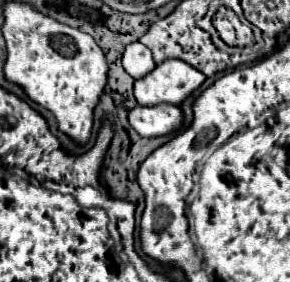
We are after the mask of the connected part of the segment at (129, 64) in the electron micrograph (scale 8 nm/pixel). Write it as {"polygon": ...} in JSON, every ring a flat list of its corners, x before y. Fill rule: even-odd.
{"polygon":[[135,41,131,45,127,45,125,53,123,53,123,67,125,71,133,77,133,79,141,79,145,77,149,71,155,69,155,63,153,63,153,57,151,57,151,51]]}

